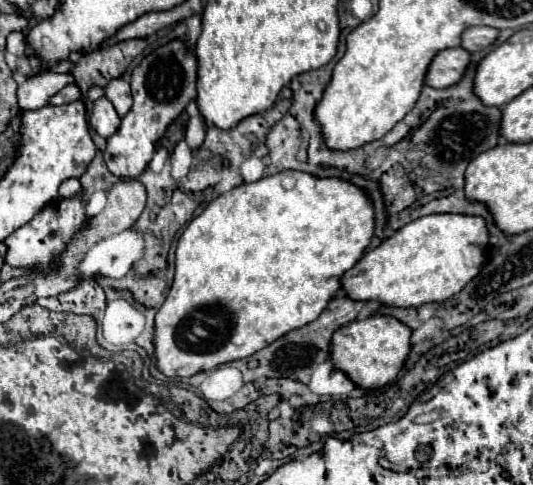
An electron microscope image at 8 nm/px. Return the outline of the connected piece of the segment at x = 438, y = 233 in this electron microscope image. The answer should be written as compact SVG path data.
M450 212L428 214L402 226L400 230L396 230L394 236L386 238L378 248L366 252L356 262L356 266L342 276L342 286L352 300L380 300L384 304L400 306L400 308L420 306L426 302L442 302L454 296L456 292L460 292L460 288L464 288L468 280L480 274L480 268L484 268L484 260L488 260L488 252L486 252L488 240L490 240L490 232L482 216L464 216L464 214L450 214Z

